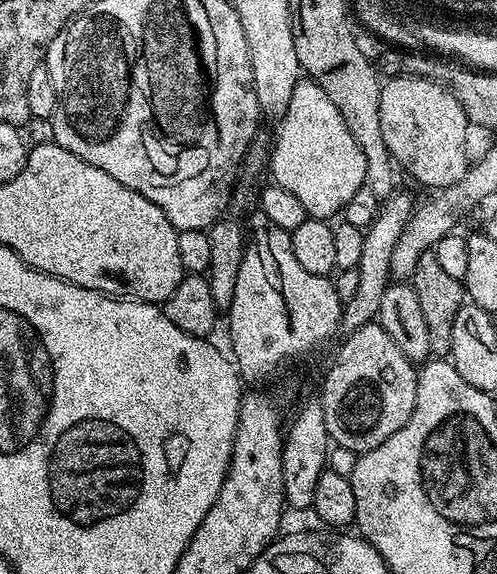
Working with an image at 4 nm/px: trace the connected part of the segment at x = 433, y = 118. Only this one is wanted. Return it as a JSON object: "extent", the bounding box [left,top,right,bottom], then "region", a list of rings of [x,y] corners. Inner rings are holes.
{"extent":[381,74,469,190],"region":[[[395,74],[390,77],[391,81],[384,83],[381,87],[381,134],[383,141],[389,151],[391,151],[391,159],[400,169],[404,168],[413,179],[419,184],[424,184],[427,188],[438,190],[440,188],[448,188],[453,186],[453,182],[461,182],[461,178],[465,178],[467,169],[469,167],[469,159],[467,160],[467,128],[469,129],[469,121],[465,110],[457,102],[457,98],[452,92],[444,88],[435,80],[426,80],[424,76],[405,76],[402,74]]]}

